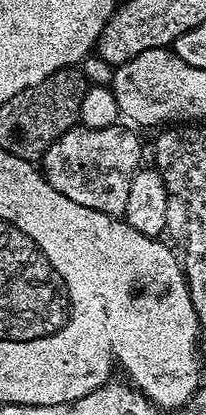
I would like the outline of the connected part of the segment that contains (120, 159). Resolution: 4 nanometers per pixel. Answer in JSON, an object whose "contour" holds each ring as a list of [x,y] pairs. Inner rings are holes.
{"contour":[[[120,124],[101,130],[74,127],[51,143],[43,158],[43,172],[51,187],[55,187],[59,195],[67,195],[71,203],[83,203],[83,207],[110,215],[124,214],[131,179],[142,161],[140,139],[132,133],[132,128],[121,128]]]}

